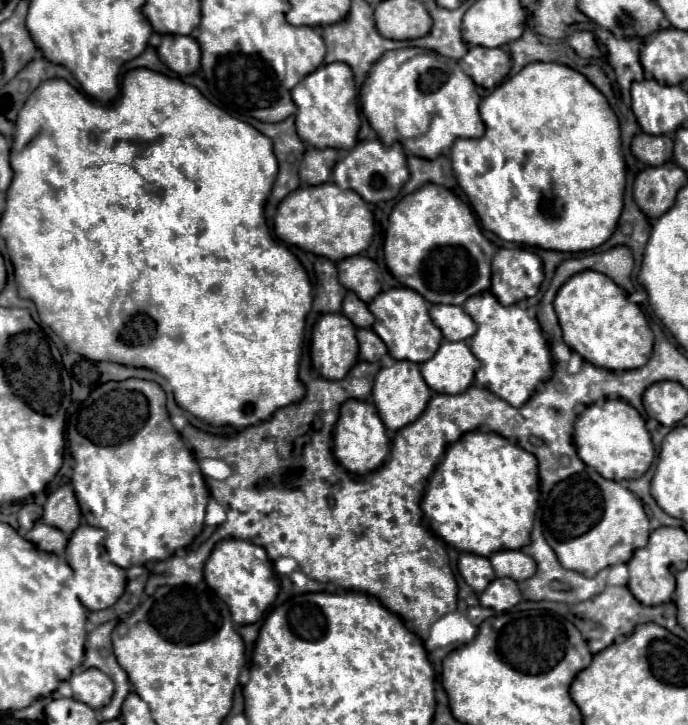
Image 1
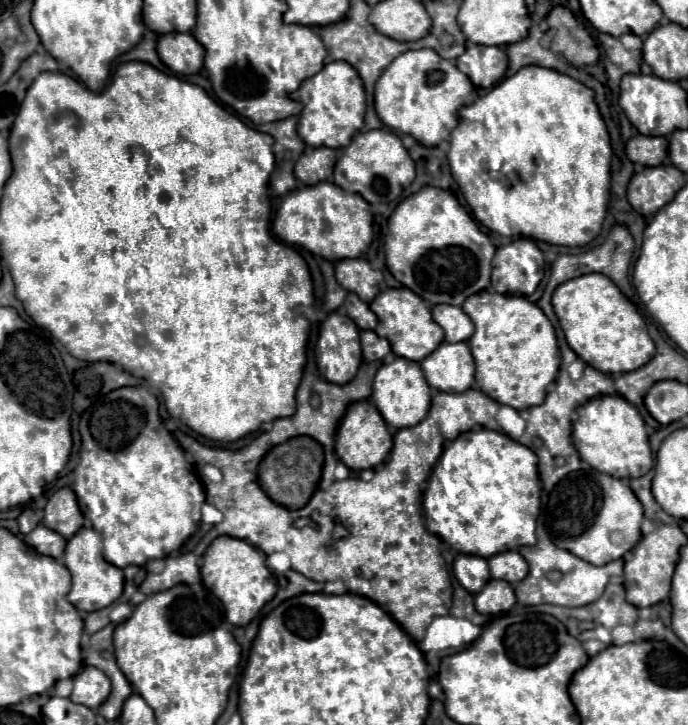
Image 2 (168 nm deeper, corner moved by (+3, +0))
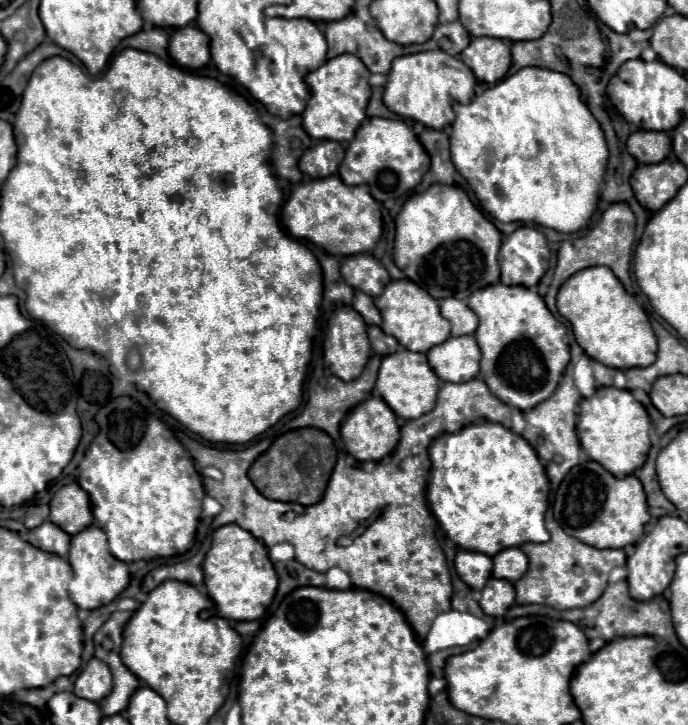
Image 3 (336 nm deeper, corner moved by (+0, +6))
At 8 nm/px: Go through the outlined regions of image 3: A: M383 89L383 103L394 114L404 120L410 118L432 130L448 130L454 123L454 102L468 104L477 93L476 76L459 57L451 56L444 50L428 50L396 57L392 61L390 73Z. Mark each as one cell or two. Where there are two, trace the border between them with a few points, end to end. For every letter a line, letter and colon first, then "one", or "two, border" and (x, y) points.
A: one

